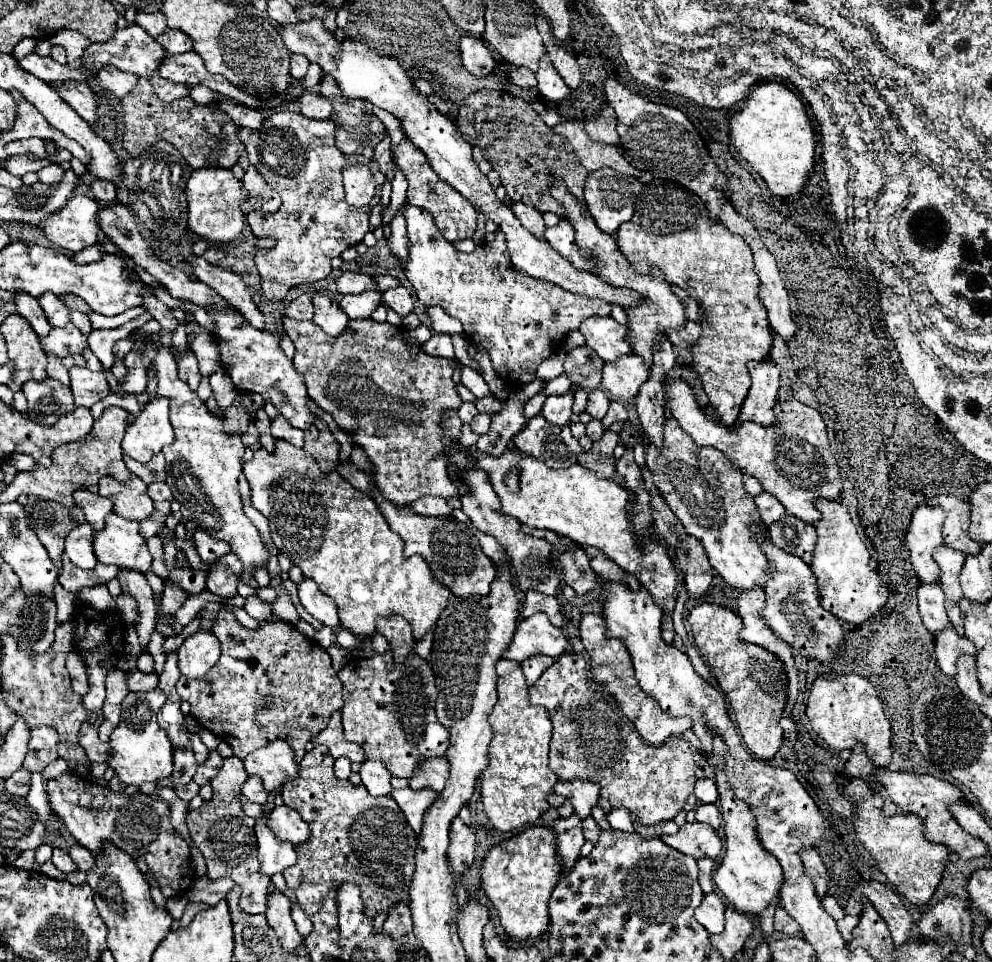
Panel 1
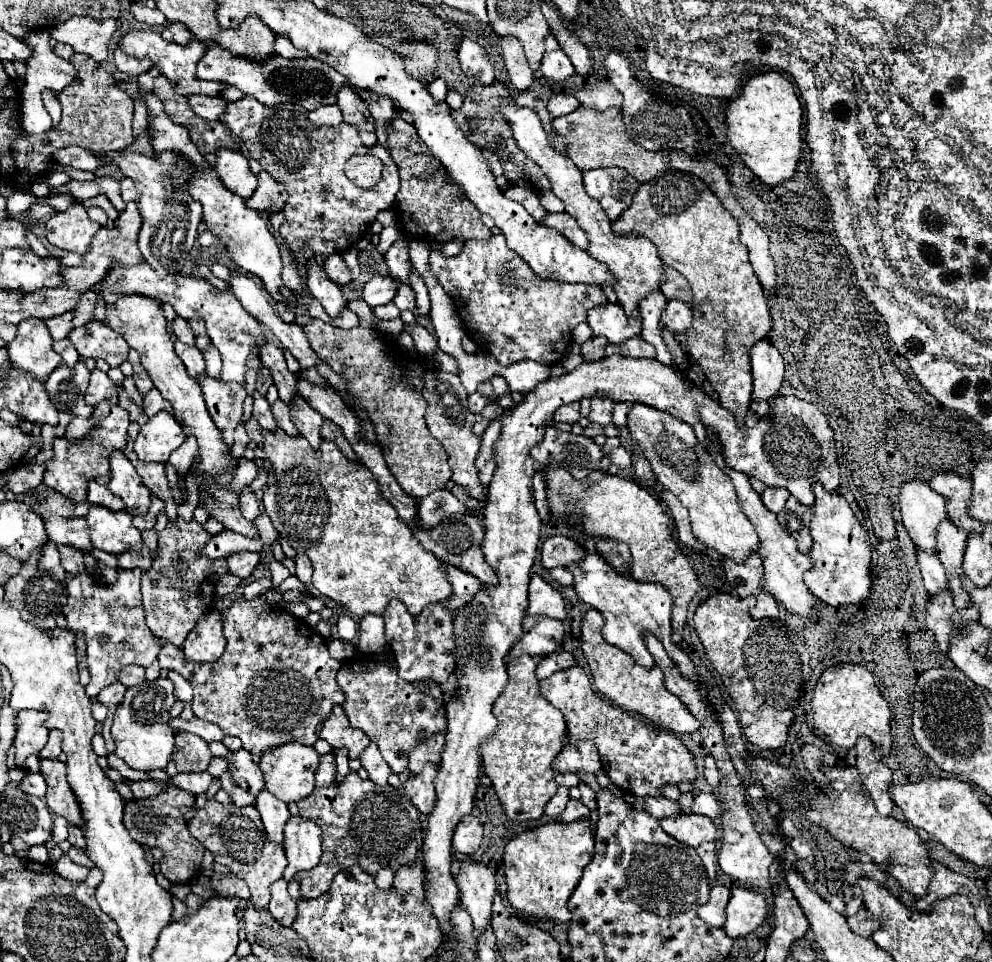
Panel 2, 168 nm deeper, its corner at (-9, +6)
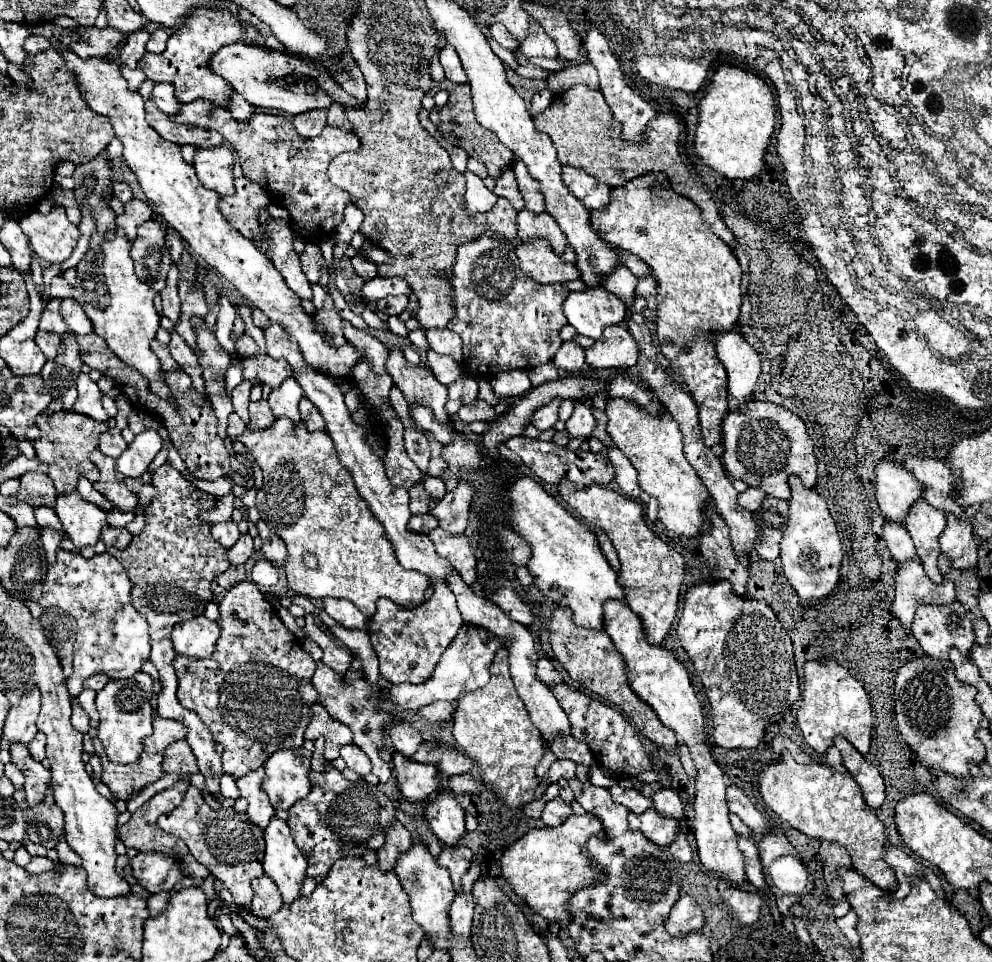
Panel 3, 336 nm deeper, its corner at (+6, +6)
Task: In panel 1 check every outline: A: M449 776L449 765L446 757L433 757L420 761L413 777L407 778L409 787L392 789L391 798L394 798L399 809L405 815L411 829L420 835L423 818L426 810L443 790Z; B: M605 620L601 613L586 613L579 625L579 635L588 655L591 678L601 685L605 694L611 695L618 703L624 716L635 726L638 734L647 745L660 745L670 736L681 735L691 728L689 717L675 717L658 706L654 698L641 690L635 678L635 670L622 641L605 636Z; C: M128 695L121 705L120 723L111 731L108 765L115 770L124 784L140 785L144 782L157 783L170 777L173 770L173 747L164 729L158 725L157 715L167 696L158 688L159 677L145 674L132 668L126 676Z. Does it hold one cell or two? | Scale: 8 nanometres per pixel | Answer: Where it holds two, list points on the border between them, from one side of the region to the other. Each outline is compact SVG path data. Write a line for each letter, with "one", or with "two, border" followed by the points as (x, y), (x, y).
A: two, border (409, 787), (414, 789), (429, 787), (437, 793)
B: one
C: two, border (156, 687), (147, 691), (129, 691)

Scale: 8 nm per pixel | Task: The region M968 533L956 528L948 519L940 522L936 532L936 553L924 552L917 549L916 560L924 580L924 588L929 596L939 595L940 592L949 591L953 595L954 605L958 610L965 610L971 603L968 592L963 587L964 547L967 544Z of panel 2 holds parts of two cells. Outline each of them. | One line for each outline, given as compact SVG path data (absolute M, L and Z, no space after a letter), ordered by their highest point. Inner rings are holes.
M948 519L940 522L936 532L936 551L945 569L948 591L953 595L958 610L967 609L971 603L970 596L963 587L963 559L967 537L968 533L956 528Z
M917 549L916 560L924 580L924 588L927 589L929 596L949 590L945 569L937 552L924 552L923 549Z

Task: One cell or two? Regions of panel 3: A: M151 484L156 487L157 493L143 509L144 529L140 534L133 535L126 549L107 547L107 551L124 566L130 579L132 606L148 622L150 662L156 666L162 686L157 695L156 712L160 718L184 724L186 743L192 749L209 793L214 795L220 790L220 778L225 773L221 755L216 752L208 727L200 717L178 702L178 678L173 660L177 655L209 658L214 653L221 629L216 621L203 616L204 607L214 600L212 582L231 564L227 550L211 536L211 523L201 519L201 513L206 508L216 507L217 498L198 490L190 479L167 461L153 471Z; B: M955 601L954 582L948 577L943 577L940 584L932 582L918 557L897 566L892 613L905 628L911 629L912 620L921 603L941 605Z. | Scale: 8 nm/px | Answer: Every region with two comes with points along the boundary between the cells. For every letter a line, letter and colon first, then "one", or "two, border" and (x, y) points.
A: two, border (202, 615), (187, 618), (171, 630), (170, 640), (177, 654)
B: one

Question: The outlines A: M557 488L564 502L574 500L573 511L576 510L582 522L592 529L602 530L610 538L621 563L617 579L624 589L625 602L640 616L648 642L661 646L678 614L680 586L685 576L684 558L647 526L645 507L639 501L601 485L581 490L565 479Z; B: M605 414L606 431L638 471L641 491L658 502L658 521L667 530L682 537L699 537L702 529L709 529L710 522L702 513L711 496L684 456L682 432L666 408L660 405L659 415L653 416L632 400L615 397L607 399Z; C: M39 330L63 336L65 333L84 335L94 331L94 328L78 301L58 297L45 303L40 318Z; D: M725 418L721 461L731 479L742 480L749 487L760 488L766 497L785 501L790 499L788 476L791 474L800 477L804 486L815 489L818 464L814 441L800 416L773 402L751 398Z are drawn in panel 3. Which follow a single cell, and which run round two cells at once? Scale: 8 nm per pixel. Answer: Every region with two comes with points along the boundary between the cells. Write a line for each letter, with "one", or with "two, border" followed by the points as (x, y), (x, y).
A: one
B: one
C: two, border (61, 299), (59, 311), (69, 332)
D: one

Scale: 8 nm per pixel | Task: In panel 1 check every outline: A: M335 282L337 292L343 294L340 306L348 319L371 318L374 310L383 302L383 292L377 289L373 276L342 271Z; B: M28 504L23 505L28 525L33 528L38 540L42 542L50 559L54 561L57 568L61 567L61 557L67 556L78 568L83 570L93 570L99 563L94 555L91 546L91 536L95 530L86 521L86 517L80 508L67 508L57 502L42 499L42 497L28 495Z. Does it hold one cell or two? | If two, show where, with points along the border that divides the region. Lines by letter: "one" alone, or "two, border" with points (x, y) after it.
A: two, border (377, 290), (365, 289), (358, 293), (345, 293), (343, 295)
B: two, border (85, 521), (77, 524), (65, 536), (62, 543), (63, 554)

